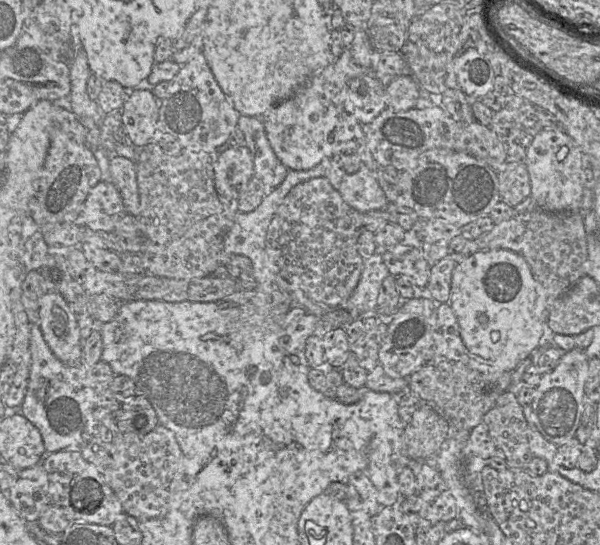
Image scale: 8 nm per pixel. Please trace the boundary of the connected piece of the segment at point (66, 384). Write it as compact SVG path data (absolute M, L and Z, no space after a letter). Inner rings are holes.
M38 323L30 324L30 352L30 375L20 411L39 430L46 453L79 450L81 456L97 468L106 484L114 491L123 513L137 520L165 516L188 489L185 457L173 432L160 424L145 435L122 432L116 424L114 412L96 404L98 392L92 382L90 367L82 362L74 365L62 363L46 344Z

